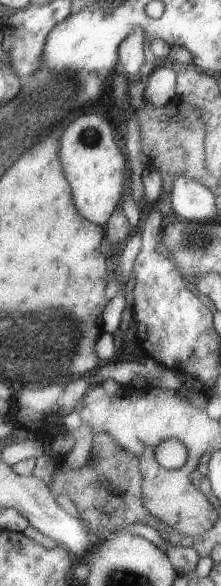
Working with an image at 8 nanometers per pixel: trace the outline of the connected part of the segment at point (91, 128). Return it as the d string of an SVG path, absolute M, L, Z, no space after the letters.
M98 114L76 118L62 130L62 164L65 176L73 189L73 201L78 212L94 224L103 227L120 208L124 194L124 170L128 172L128 158L116 144L114 128Z

